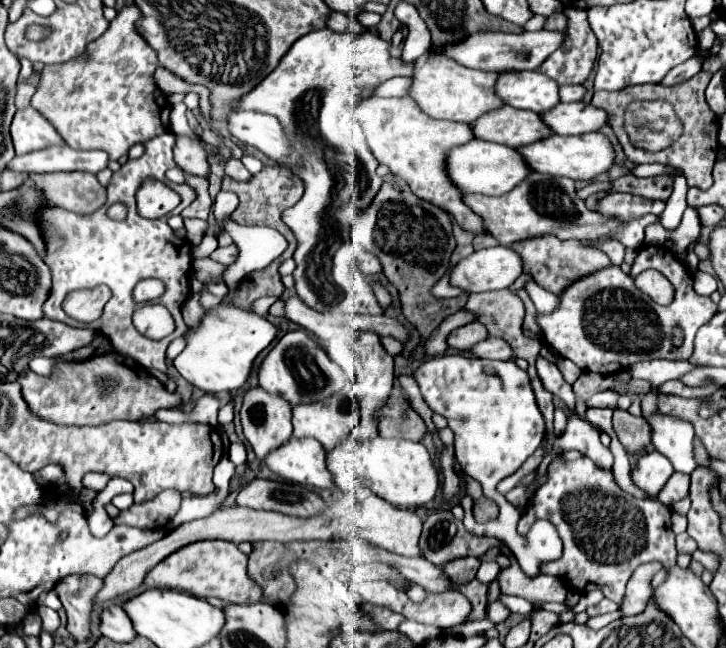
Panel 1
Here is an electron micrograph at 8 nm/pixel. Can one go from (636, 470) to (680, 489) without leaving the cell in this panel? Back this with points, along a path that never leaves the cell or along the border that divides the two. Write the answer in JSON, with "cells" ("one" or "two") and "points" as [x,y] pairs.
{"cells":"two","points":[[657,498],[659,496],[659,493],[663,490],[664,484],[667,484],[667,481],[671,478],[671,475],[673,475],[673,473],[676,472]]}

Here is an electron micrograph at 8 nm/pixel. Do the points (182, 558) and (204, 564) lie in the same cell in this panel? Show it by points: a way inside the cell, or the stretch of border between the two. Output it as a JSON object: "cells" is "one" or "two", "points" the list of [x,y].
{"cells":"one","points":[[194,556]]}

